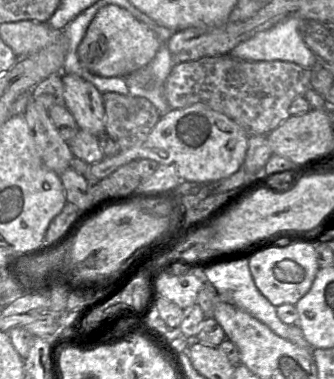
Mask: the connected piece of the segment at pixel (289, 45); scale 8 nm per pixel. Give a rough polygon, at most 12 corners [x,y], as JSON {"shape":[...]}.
{"shape":[[291,17],[239,43],[245,61],[285,61],[312,69],[318,59]]}

